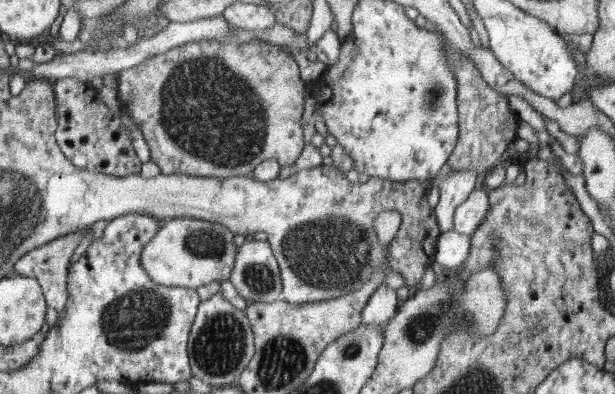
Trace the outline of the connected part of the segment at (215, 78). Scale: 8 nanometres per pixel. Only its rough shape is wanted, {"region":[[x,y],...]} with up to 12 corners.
{"region":[[260,38],[118,72],[164,174],[292,166],[304,82]]}

